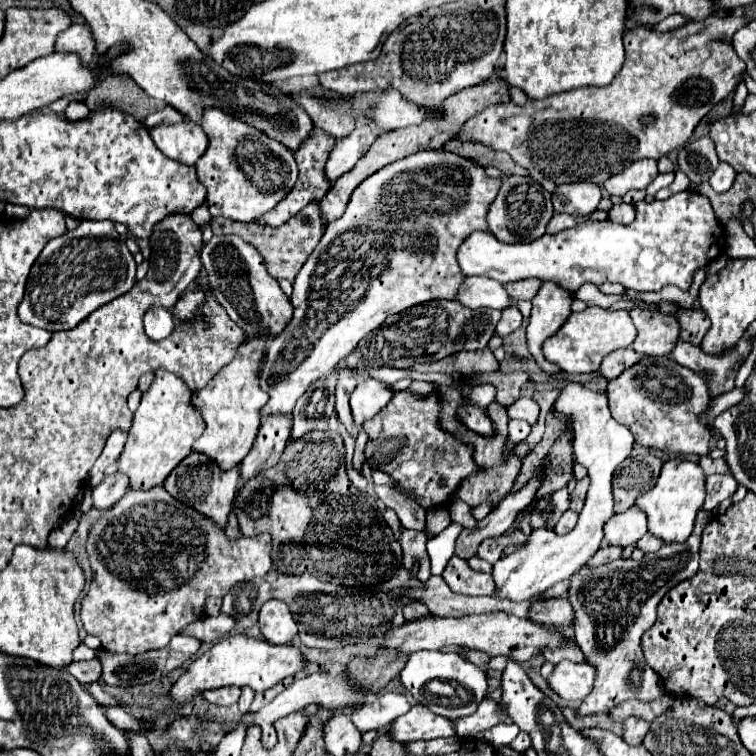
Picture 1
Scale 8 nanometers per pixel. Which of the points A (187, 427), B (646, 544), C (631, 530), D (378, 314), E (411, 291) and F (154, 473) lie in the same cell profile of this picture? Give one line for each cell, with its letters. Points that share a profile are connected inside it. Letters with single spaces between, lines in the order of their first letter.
A F
B
C
D E

